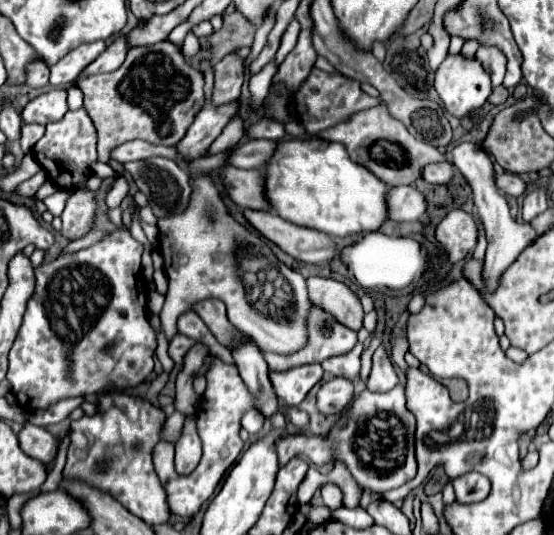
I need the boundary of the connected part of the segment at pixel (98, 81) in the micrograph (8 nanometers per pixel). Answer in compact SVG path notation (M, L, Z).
M169 41L133 47L117 71L77 79L77 87L85 93L85 111L97 127L99 161L107 163L115 147L133 139L177 145L203 107L203 85L203 73L189 69L179 47Z

